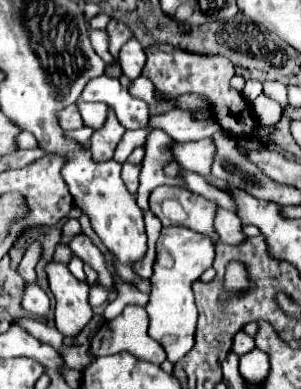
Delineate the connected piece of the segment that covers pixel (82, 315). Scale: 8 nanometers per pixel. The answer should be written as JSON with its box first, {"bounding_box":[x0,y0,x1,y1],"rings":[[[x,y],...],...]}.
{"bounding_box":[45,261,93,339],"rings":[[[49,261],[45,267],[49,289],[55,295],[55,325],[65,335],[75,339],[81,329],[93,317],[91,305],[87,303],[89,285],[71,275],[65,263]]]}

